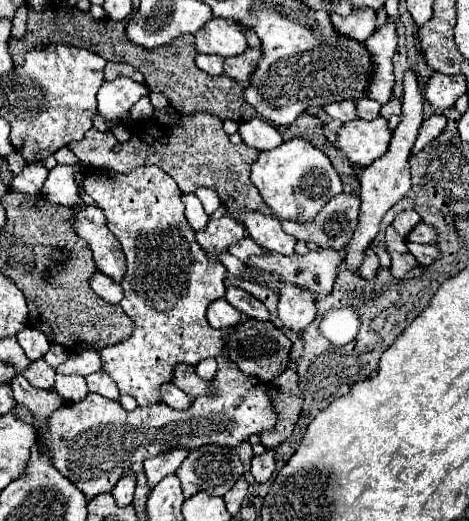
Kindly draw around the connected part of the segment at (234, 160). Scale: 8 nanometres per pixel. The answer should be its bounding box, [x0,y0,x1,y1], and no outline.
[69,114,271,220]

